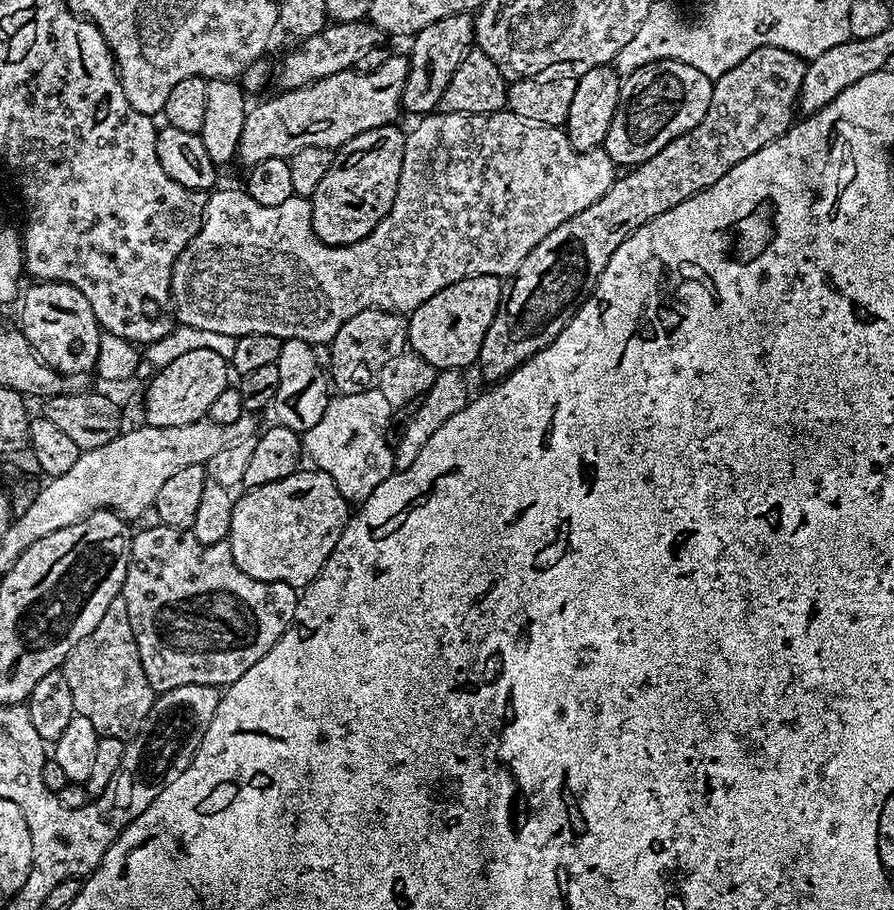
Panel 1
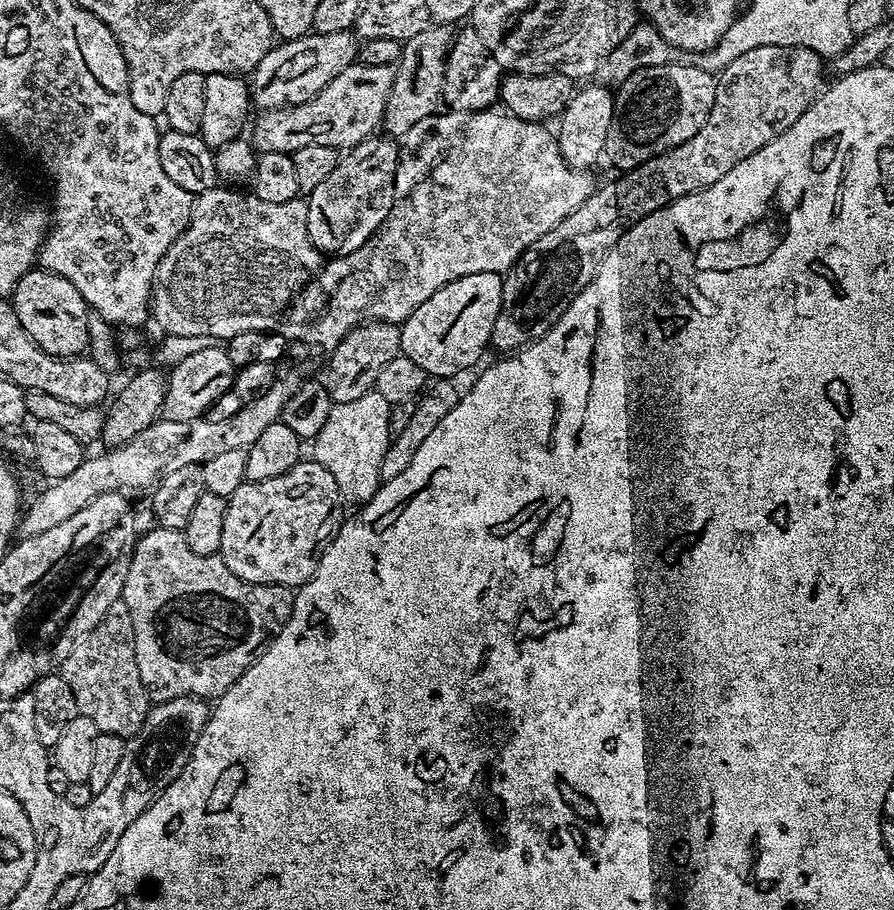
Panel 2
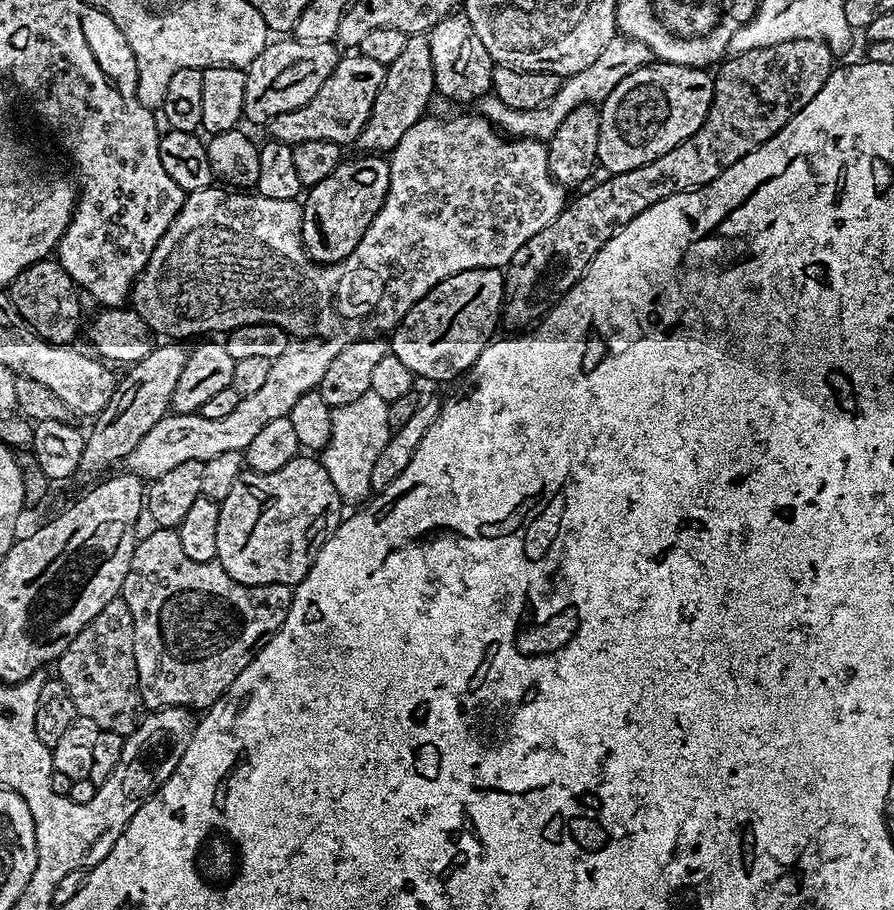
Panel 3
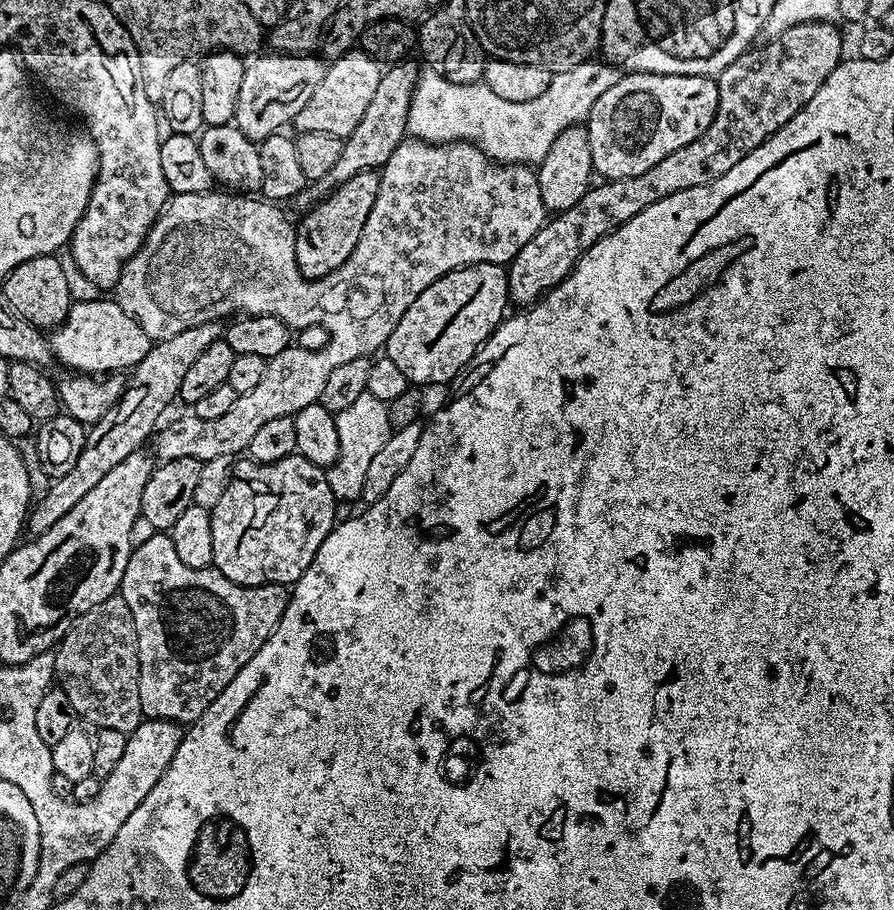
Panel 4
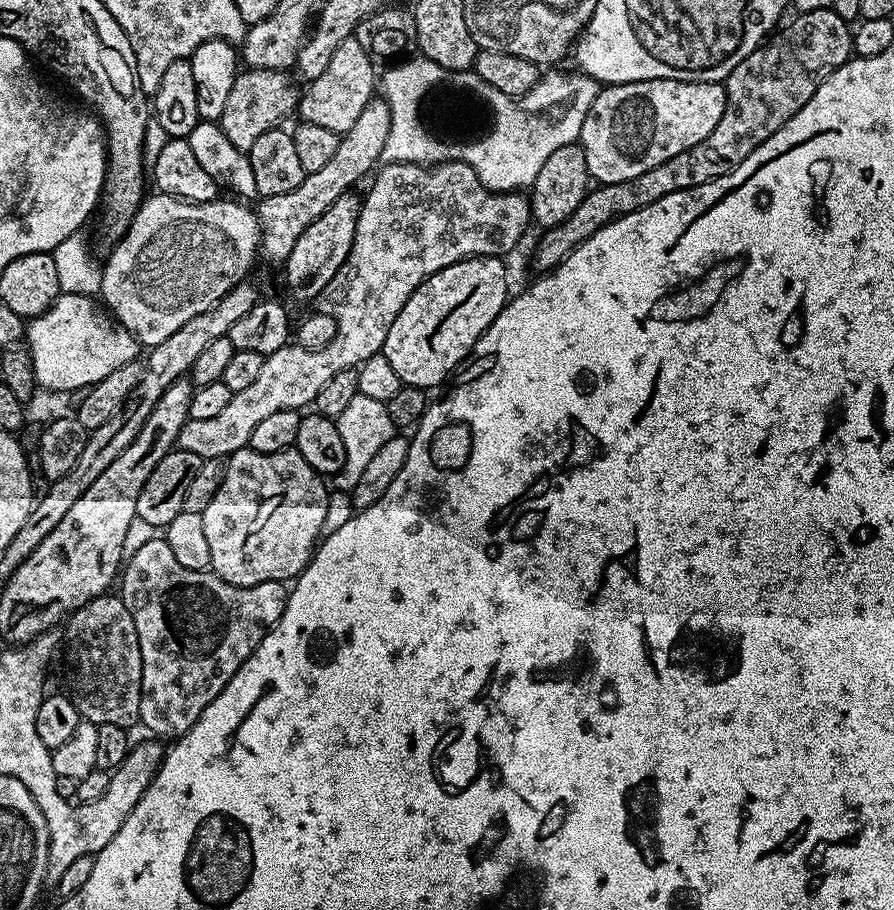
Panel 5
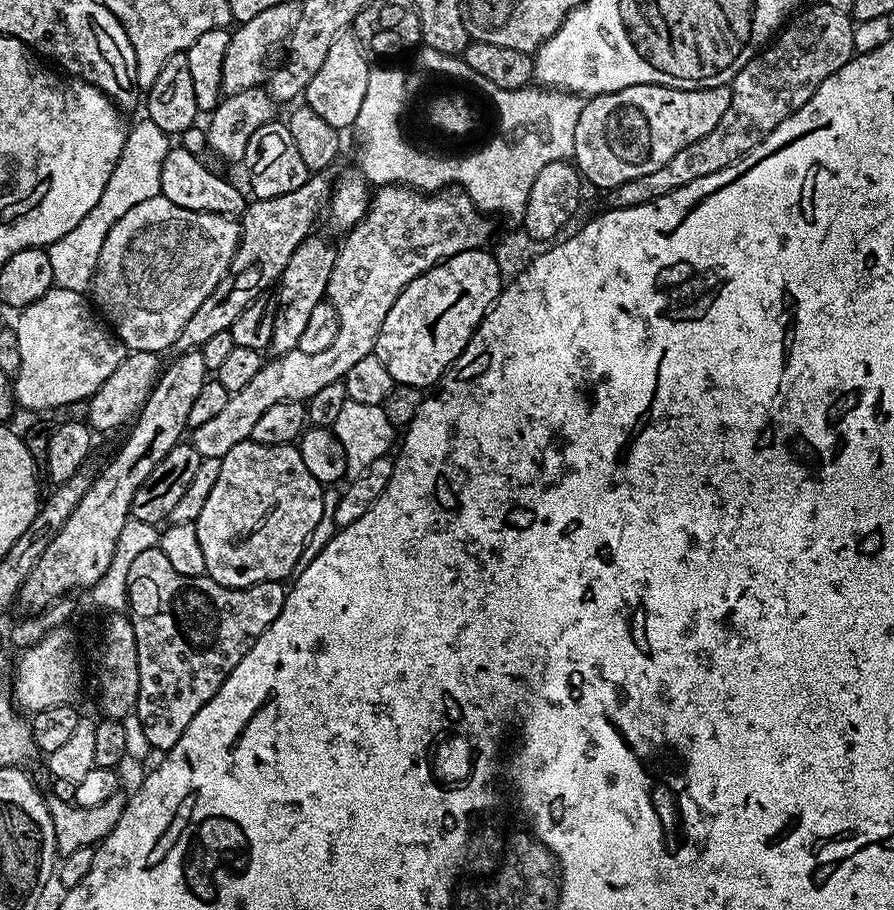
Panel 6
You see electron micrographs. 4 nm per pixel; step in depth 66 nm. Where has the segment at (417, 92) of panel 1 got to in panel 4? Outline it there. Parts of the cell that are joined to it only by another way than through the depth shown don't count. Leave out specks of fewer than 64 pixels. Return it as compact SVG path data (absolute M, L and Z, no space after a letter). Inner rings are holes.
M412 58L402 60L399 64L391 65L381 75L378 90L374 90L374 98L370 101L370 106L366 106L366 114L362 114L362 122L358 122L358 126L354 126L351 134L344 137L342 154L338 157L338 162L322 178L311 181L300 191L294 201L295 207L307 210L317 200L333 192L339 184L346 182L346 178L359 172L383 168L390 154L394 154L396 147L406 139L410 102L418 79L418 67L416 68L414 61Z

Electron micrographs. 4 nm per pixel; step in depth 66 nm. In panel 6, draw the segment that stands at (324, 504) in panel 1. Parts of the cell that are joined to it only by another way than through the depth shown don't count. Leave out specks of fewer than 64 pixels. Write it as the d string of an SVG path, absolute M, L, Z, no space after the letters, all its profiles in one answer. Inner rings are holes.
M249 438L231 447L220 458L218 482L214 482L214 490L210 490L206 506L202 506L202 514L198 514L195 522L207 576L227 588L249 588L267 580L287 581L297 571L308 539L324 520L323 492L314 474L306 470L296 444L266 446Z

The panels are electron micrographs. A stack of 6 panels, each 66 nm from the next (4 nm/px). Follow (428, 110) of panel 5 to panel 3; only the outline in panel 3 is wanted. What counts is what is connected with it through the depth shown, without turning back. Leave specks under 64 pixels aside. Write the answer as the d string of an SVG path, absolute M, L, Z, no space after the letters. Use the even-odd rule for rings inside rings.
M617 34L610 42L610 46L606 46L606 50L598 54L598 59L591 66L586 66L586 70L578 70L578 74L561 79L558 94L554 94L554 98L550 98L548 104L528 111L510 110L504 102L500 102L490 94L479 101L478 110L485 119L511 137L537 139L544 142L554 135L558 126L562 126L562 118L566 118L570 110L583 104L604 101L610 94L610 90L614 90L614 86L622 82L622 78L626 78L634 70L653 63L653 60L652 51L642 42L633 40L630 36Z

